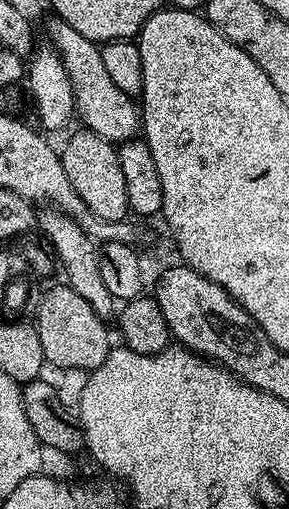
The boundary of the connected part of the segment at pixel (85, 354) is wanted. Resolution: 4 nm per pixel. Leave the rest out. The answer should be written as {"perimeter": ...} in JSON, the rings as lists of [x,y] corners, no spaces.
{"perimeter":[[[67,284],[53,286],[42,293],[41,303],[35,311],[35,325],[42,344],[43,356],[51,367],[58,366],[61,370],[85,370],[91,372],[107,360],[111,343],[106,319],[95,316],[91,304],[79,296]]]}

